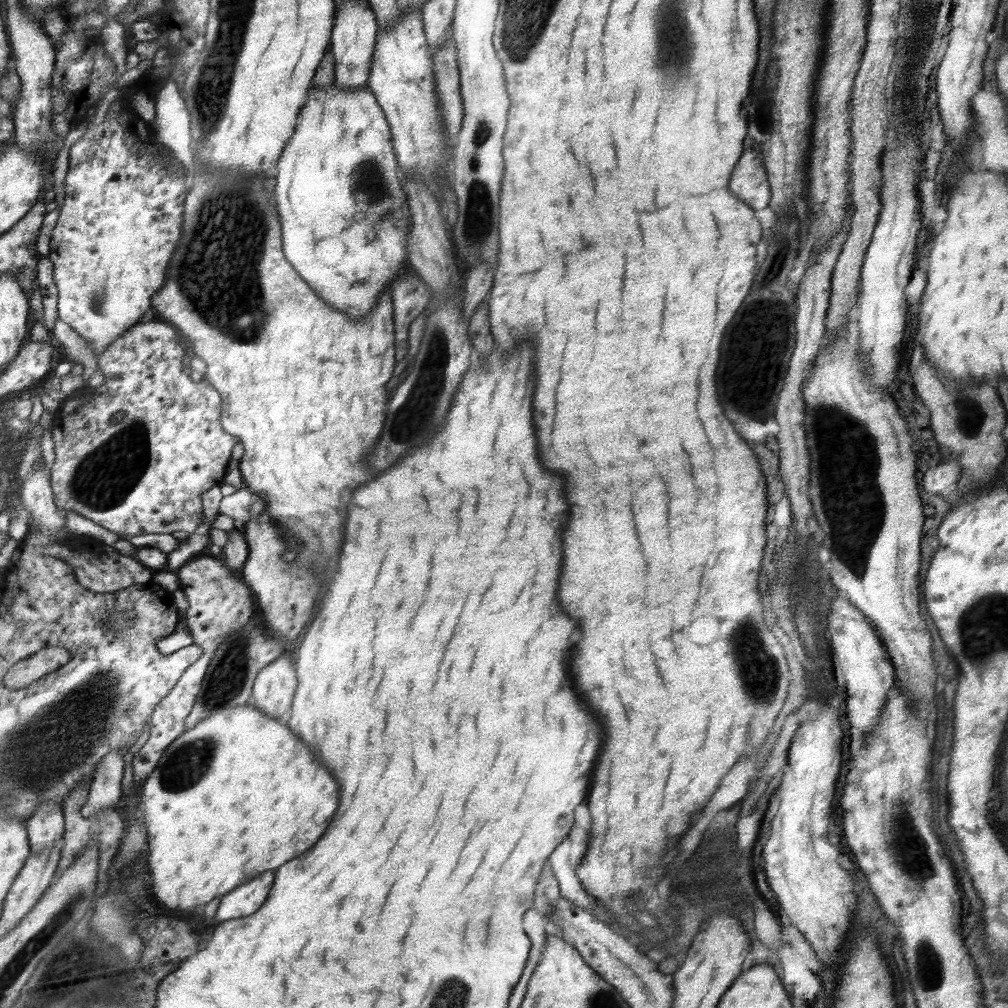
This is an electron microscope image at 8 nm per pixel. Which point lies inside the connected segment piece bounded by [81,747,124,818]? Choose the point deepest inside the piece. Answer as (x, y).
(105, 789)

